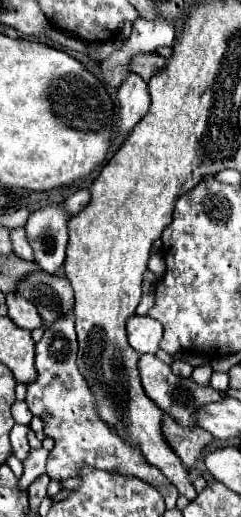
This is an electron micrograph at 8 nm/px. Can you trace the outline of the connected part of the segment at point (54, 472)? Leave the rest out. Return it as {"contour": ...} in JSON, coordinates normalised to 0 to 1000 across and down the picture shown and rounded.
{"contour":[[[253,611],[220,631],[203,631],[203,638],[187,638],[145,673],[145,712],[154,735],[112,743],[104,778],[129,801],[178,812],[178,836],[228,851],[228,867],[195,886],[195,917],[212,928],[261,932],[278,925],[320,925],[344,901],[378,901],[444,913],[494,913],[510,921],[568,921],[627,940],[710,940],[643,901],[602,894],[602,882],[568,863],[535,863],[494,847],[485,832],[411,809],[386,758],[320,716],[320,650],[303,611]]]}

